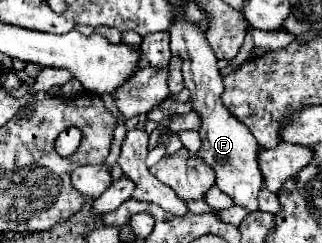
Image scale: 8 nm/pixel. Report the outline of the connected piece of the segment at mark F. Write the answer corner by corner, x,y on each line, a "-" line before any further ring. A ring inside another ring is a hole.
178,16
170,28
170,48
172,54
178,54
184,60
184,86
190,90
190,100
194,104
194,110
200,114
202,124
200,124
200,140
202,146
198,150
198,156
216,172
216,186
226,192
236,206
248,210
248,212
256,212
258,210
258,194
264,186
264,176
262,170
258,166
258,154
260,154
260,144
256,142
256,138
252,136
252,132
248,132
248,128
228,112
228,108
224,108
220,94
224,90
222,86
222,76
218,72
216,66
216,56
210,48
210,44
206,42
204,32
184,20
182,16

